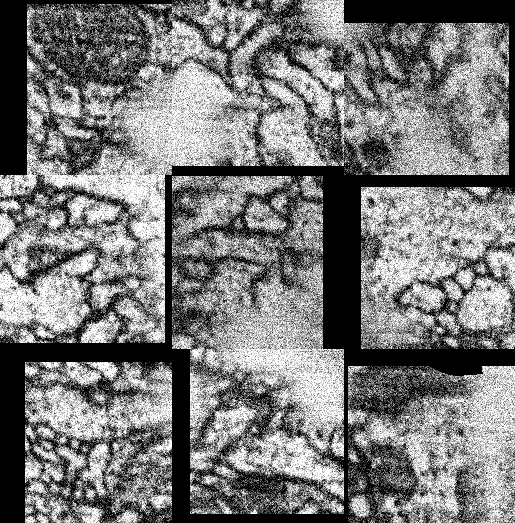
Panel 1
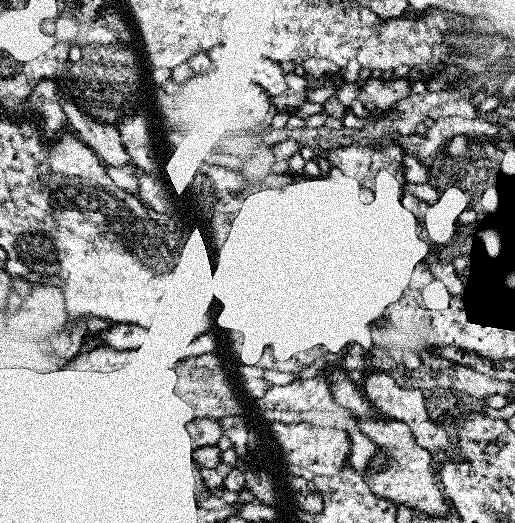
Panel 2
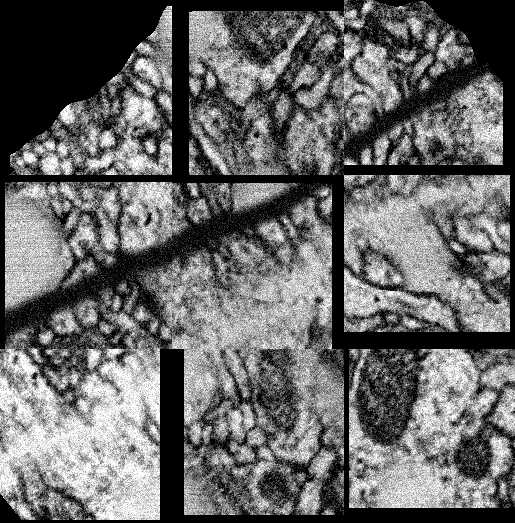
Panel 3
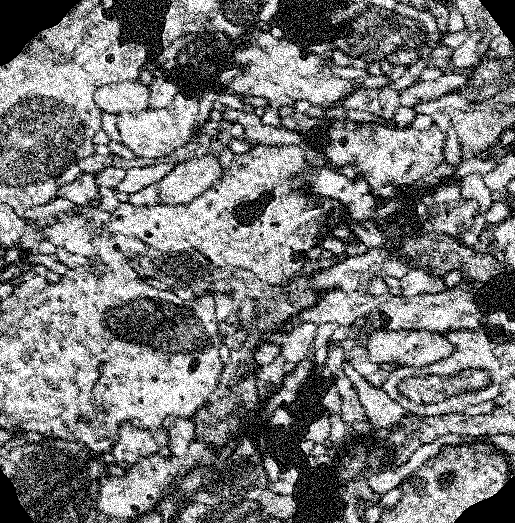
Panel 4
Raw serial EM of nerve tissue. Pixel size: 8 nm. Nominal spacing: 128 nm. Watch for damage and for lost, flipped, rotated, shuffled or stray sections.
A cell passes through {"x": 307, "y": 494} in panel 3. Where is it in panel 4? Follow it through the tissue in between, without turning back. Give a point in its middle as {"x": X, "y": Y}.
{"x": 0, "y": 219}

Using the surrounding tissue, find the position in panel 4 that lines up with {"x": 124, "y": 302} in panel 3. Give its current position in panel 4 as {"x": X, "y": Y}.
{"x": 254, "y": 110}

